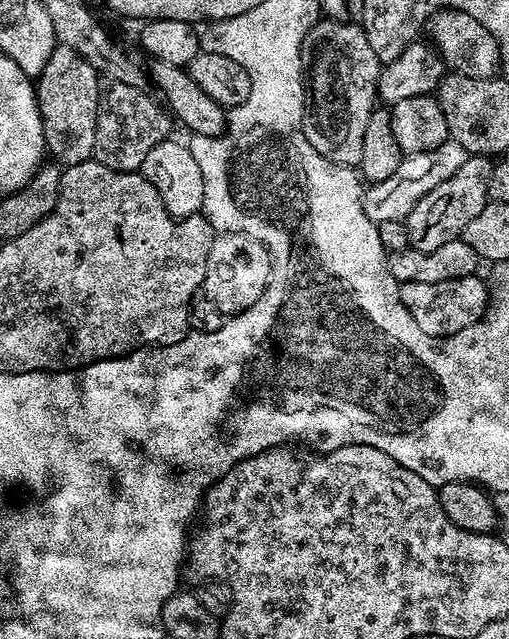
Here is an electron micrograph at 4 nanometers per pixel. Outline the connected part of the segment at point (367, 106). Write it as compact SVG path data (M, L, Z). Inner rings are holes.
M320 19L308 31L302 44L302 71L308 94L308 108L302 115L302 130L328 159L337 165L357 167L364 144L368 115L376 107L378 76L383 62L376 59L376 51L368 44L361 24L340 23Z

